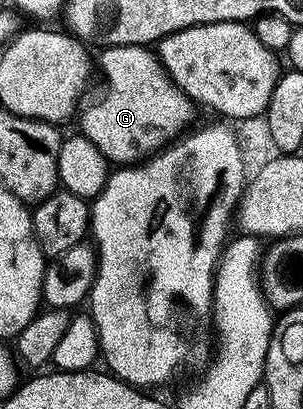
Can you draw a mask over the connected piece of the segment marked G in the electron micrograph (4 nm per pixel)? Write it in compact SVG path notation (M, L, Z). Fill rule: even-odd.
M114 44L102 47L100 52L105 93L95 97L90 104L80 105L79 132L99 146L110 165L132 166L161 151L177 139L182 129L192 125L195 104L165 73L164 66L148 47Z

